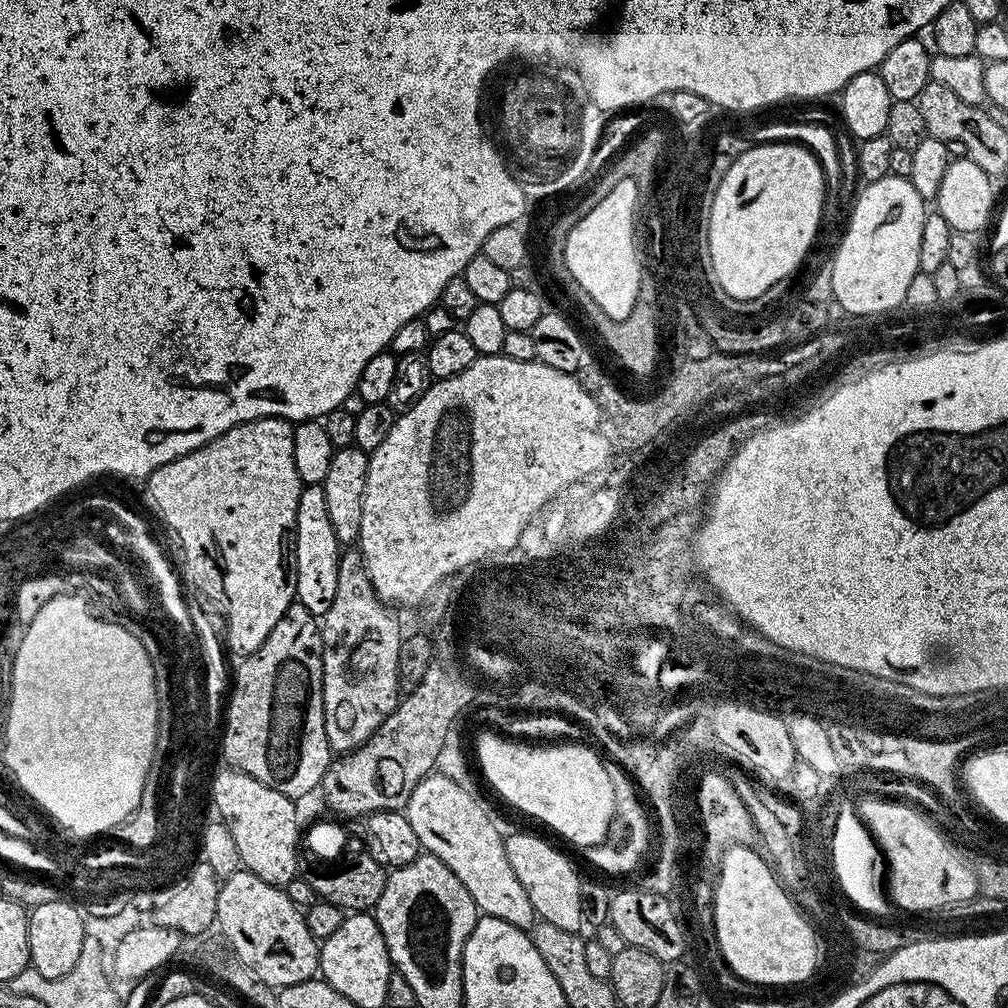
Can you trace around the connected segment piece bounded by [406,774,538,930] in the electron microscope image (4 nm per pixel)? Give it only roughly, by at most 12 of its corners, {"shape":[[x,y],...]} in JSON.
{"shape":[[429,774],[406,815],[421,849],[483,915],[537,923],[502,832],[467,792]]}

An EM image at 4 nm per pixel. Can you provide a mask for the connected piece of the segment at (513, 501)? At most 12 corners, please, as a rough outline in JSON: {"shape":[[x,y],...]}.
{"shape":[[477,355],[368,457],[358,551],[422,605],[603,464],[575,375]]}

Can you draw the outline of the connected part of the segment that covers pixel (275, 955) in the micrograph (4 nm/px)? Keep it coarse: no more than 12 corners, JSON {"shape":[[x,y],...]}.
{"shape":[[221,883],[227,947],[273,990],[317,975],[320,944],[283,887]]}

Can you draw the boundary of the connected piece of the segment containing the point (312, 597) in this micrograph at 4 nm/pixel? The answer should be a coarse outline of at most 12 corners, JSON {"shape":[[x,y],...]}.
{"shape":[[323,484],[301,487],[296,600],[323,618],[338,594],[342,545]]}

